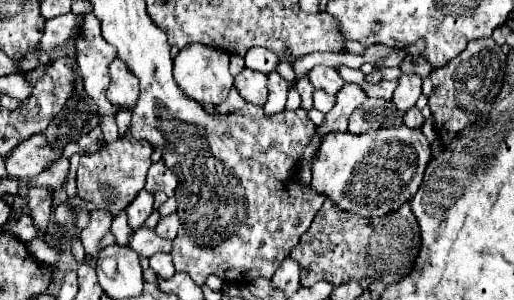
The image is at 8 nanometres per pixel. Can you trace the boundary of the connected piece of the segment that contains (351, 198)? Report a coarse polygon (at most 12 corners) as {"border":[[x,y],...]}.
{"border":[[402,125],[328,133],[310,187],[362,217],[412,201],[430,143]]}

